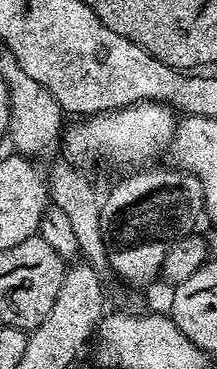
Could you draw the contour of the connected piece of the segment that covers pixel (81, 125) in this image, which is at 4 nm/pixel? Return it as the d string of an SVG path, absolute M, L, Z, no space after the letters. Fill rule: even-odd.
M133 103L115 111L87 115L65 128L66 151L75 164L86 163L93 155L111 159L114 163L146 159L157 147L165 148L169 144L176 130L174 115L176 116L175 108L165 103Z

